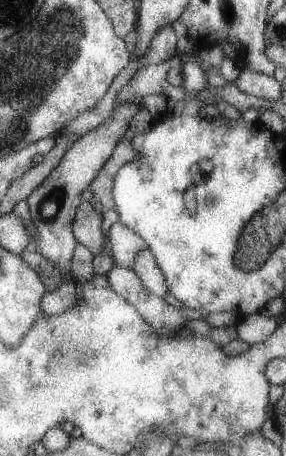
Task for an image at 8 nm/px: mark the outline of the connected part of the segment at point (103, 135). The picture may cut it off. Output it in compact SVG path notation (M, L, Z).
M140 97L128 102L116 102L116 107L110 116L96 128L76 139L68 152L64 153L60 164L48 174L46 180L39 184L26 199L32 222L37 230L36 238L31 238L27 249L39 252L52 264L56 264L60 268L62 276L67 280L71 280L70 263L75 246L78 244L72 232L72 221L80 206L81 194L96 178L141 106L142 98Z

